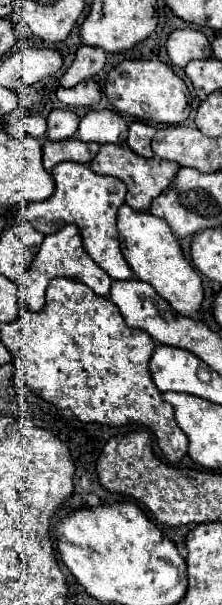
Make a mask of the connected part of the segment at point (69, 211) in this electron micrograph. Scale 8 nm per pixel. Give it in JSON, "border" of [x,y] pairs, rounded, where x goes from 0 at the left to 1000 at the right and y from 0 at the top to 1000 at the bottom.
{"border":[[[261,271],[234,278],[243,294],[243,321],[216,331],[144,334],[108,347],[108,364],[171,377],[189,387],[234,387],[243,380],[288,377],[297,370],[342,370],[369,383],[378,413],[405,426],[468,446],[505,463],[586,463],[595,446],[559,430],[532,403],[532,380],[523,380],[523,350],[559,337],[568,307],[550,298],[505,291],[450,291],[414,284],[378,271]]]}

